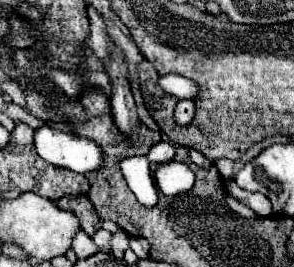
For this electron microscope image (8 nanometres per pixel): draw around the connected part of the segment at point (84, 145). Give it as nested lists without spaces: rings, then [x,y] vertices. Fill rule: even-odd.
[[[41,126],[33,136],[33,144],[45,162],[69,168],[79,174],[99,170],[103,164],[101,148],[93,140],[75,134],[71,136],[51,126]]]

